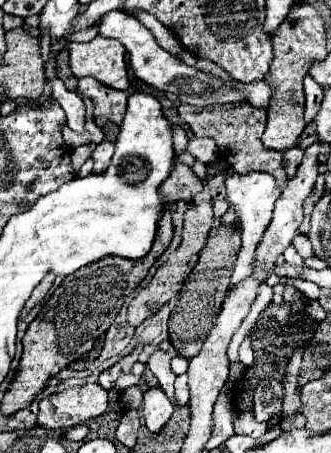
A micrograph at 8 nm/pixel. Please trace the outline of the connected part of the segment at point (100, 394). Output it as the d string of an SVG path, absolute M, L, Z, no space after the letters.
M88 383L42 399L36 423L44 429L74 427L102 415L106 407L108 391L98 383Z

